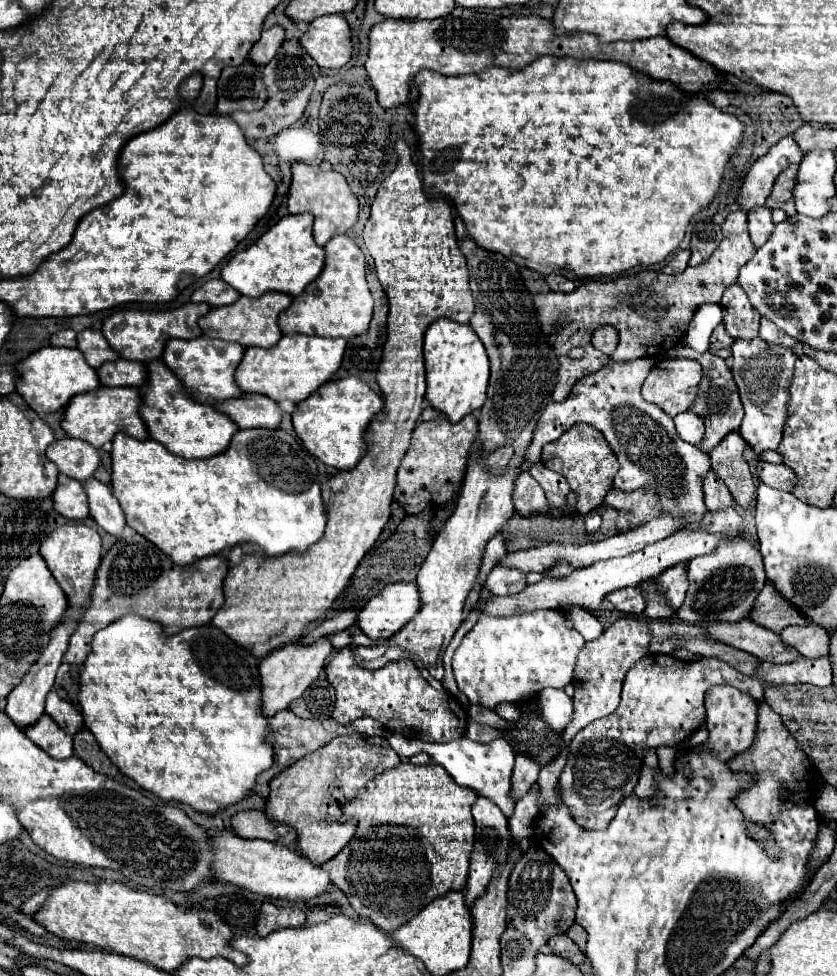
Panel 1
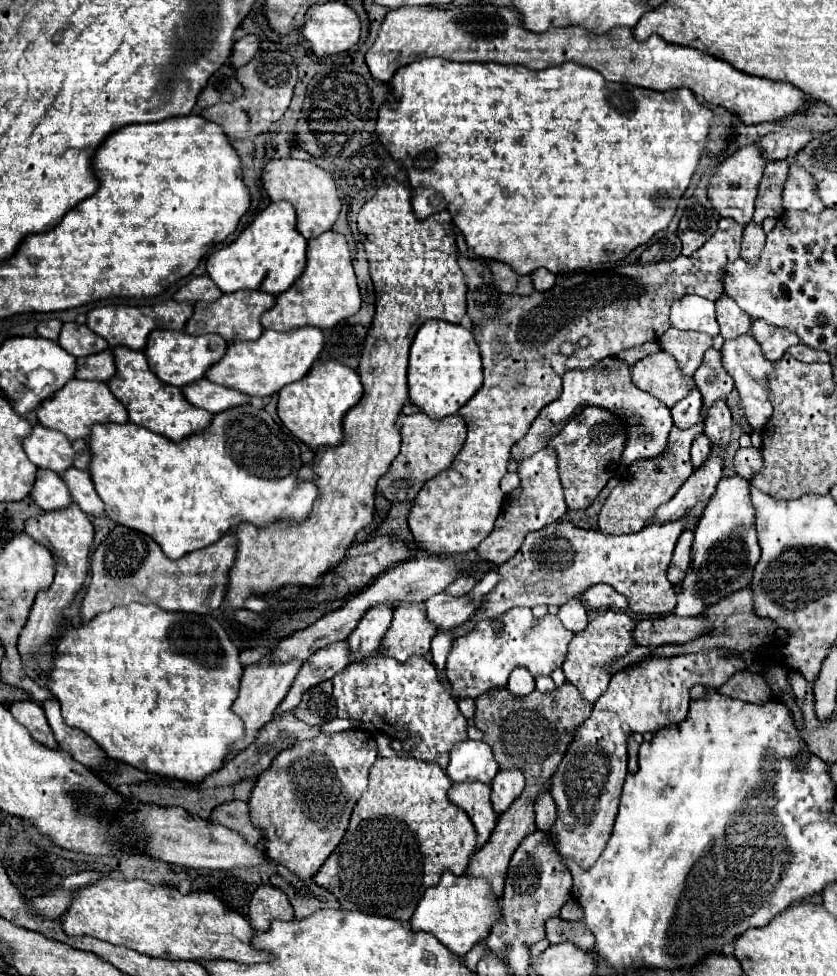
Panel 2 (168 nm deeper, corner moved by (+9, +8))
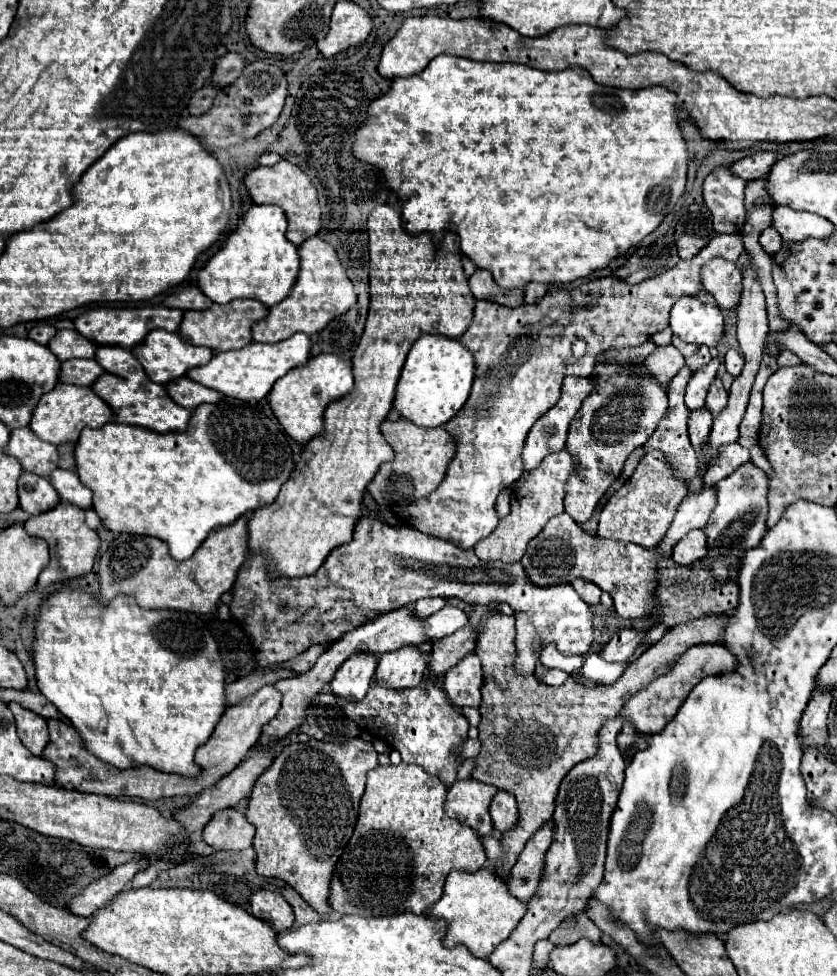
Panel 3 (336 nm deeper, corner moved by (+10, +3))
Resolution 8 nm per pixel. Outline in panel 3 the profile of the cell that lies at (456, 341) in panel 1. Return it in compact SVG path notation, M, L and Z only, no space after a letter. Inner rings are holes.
M422 335L410 349L400 373L394 409L418 427L440 427L448 423L470 395L474 381L474 357L458 341L442 335Z

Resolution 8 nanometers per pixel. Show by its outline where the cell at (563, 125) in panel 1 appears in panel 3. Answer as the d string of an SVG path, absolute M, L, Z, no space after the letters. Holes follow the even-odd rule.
M440 55L436 59L430 61L430 65L422 71L422 73L416 73L416 75L410 75L410 77L398 77L392 81L392 87L388 93L384 93L382 97L374 99L370 109L368 109L368 119L354 131L354 157L362 159L362 163L370 163L374 167L378 167L382 171L382 175L386 177L386 183L388 187L396 193L398 201L400 201L400 207L402 207L402 225L404 229L410 233L410 235L420 235L420 233L444 233L444 231L450 231L450 233L456 233L460 235L462 239L462 253L480 269L486 269L492 273L494 281L504 287L504 289L522 289L526 283L534 281L534 283L572 283L576 279L582 279L582 277L588 277L592 271L596 269L602 269L606 267L612 259L620 257L622 253L626 253L632 245L638 245L646 235L650 235L660 223L662 219L674 209L674 203L680 199L680 195L684 193L684 187L686 187L686 169L688 169L688 151L686 151L686 141L680 133L680 121L678 121L678 113L676 113L676 95L664 87L644 87L644 89L636 89L636 91L630 91L630 89L616 89L616 87L606 87L606 85L598 85L592 81L590 73L582 67L568 67L564 71L538 71L538 69L532 69L532 67L526 67L526 65L520 65L520 63L478 63L478 61L472 61L472 59L462 59L462 57L456 57L456 55Z

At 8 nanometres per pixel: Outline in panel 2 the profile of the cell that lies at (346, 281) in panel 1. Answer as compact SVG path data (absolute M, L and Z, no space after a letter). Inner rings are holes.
M323 232L307 244L307 266L301 278L283 294L271 310L261 316L261 326L271 330L295 330L303 326L331 328L351 318L361 308L361 294L351 266L351 250L343 234Z

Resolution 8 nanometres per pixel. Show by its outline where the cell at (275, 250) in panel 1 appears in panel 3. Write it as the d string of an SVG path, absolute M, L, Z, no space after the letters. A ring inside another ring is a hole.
M252 205L240 219L238 227L226 237L222 249L198 271L198 287L214 303L234 299L256 299L266 307L280 303L296 283L300 257L296 247L286 239L286 217L280 207Z

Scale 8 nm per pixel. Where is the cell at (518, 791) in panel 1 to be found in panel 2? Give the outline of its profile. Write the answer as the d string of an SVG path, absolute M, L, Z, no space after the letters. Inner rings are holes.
M499 770L491 782L491 802L497 814L503 814L523 792L525 776L521 770Z

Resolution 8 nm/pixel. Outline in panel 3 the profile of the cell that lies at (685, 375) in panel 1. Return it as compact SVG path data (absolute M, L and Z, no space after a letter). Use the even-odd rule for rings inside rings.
M674 345L656 347L654 353L646 359L646 367L660 385L668 385L672 377L684 367L684 357Z

